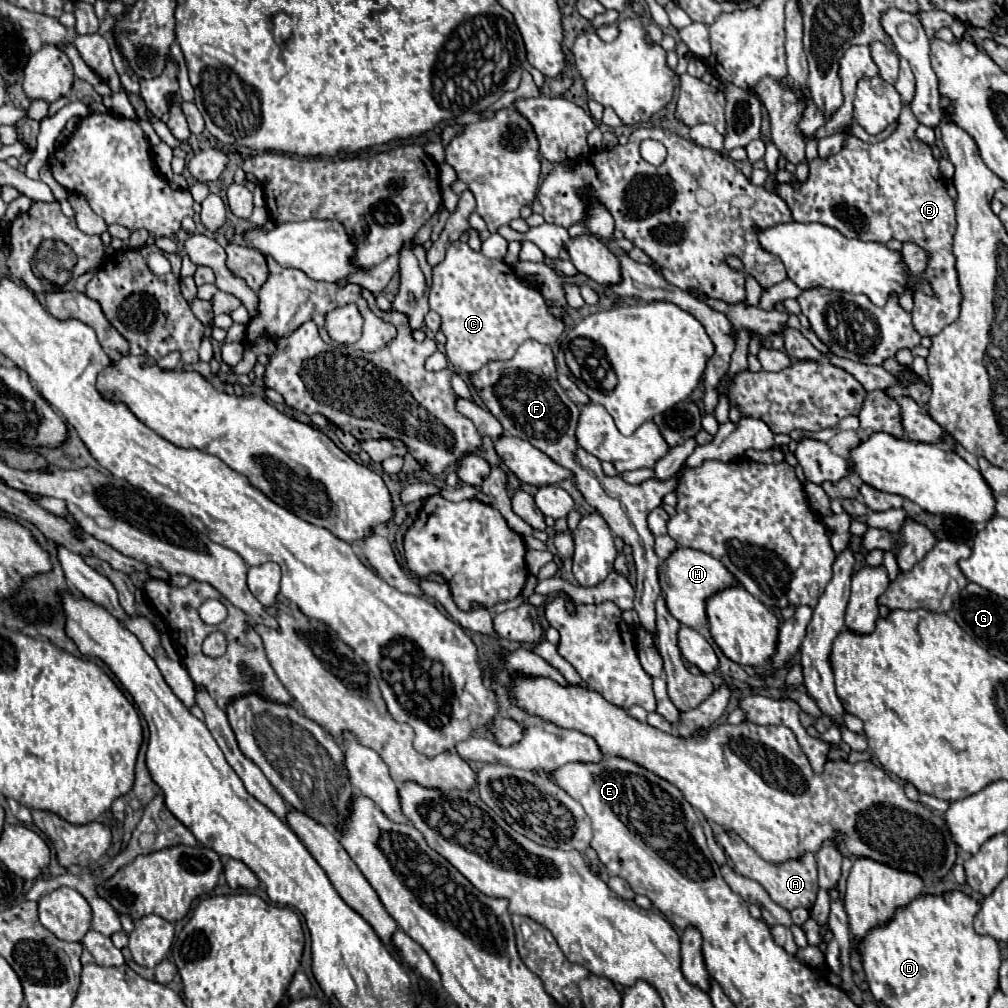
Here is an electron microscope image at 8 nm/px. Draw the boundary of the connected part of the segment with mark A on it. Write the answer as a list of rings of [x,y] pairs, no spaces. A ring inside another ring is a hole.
[[[721,832],[717,836],[717,842],[721,844],[721,848],[725,850],[725,854],[729,856],[729,860],[733,862],[735,872],[739,872],[741,876],[747,876],[751,880],[757,880],[767,894],[773,898],[773,902],[777,902],[779,906],[793,910],[797,906],[803,906],[807,910],[813,908],[815,898],[817,898],[817,862],[813,854],[805,854],[803,862],[801,860],[789,860],[785,864],[769,864],[765,862],[751,846],[747,846],[741,838],[729,838],[727,832]]]

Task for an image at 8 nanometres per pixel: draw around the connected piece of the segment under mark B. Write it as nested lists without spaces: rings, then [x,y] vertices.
[[[903,108],[897,118],[897,128],[893,134],[877,144],[865,144],[857,136],[849,134],[845,138],[843,148],[829,156],[827,160],[815,158],[809,162],[809,180],[799,184],[797,188],[793,184],[779,184],[777,194],[789,204],[789,210],[793,214],[793,220],[797,222],[819,222],[831,228],[837,228],[843,236],[857,238],[857,240],[873,240],[873,242],[889,242],[891,238],[899,242],[915,242],[921,244],[921,248],[929,250],[931,260],[929,268],[923,272],[925,280],[933,284],[935,298],[925,296],[921,292],[915,294],[915,308],[911,312],[913,316],[913,328],[921,336],[935,336],[945,326],[949,326],[959,312],[961,304],[961,292],[957,288],[957,270],[953,264],[953,232],[955,232],[955,202],[947,194],[943,184],[943,174],[939,170],[939,162],[935,160],[931,148],[923,144],[915,136],[915,128],[919,126],[917,118],[913,116],[911,108]]]

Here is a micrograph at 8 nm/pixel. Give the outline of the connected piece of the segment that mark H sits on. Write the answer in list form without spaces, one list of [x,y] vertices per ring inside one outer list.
[[[677,548],[661,566],[659,572],[659,584],[661,584],[661,592],[667,600],[667,608],[669,612],[685,626],[691,628],[699,628],[703,624],[707,624],[707,610],[705,610],[705,602],[731,586],[737,586],[737,578],[715,558],[711,558],[705,552],[697,552],[693,548]]]

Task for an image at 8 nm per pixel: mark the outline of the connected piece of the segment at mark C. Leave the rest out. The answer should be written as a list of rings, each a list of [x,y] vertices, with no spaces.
[[[453,242],[445,260],[433,268],[429,306],[441,316],[441,330],[447,336],[445,354],[463,376],[471,376],[491,360],[509,360],[525,340],[551,346],[565,328],[563,320],[549,316],[541,292],[517,280],[509,264],[485,258],[463,242]]]

